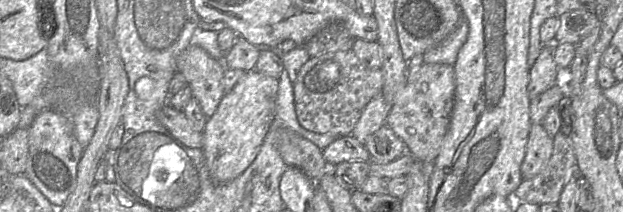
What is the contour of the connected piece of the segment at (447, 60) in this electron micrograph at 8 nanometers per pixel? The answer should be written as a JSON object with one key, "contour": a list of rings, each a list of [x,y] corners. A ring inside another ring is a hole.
{"contour":[[[462,17],[456,29],[441,43],[429,48],[424,54],[424,64],[454,65],[458,53],[465,43],[469,32],[467,20]]]}

